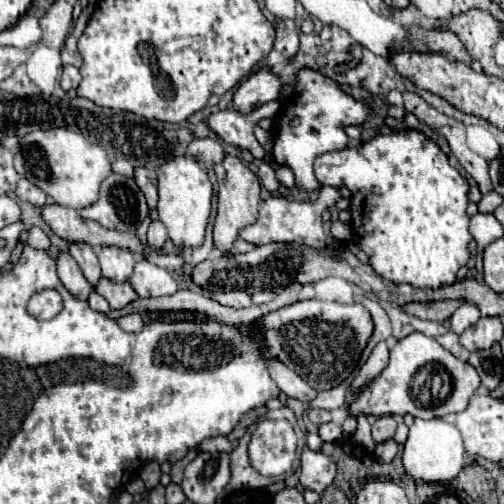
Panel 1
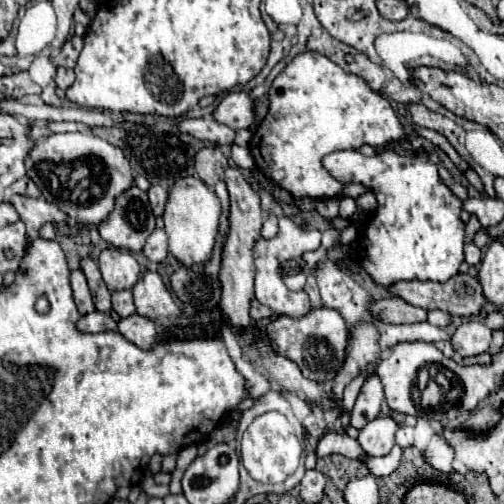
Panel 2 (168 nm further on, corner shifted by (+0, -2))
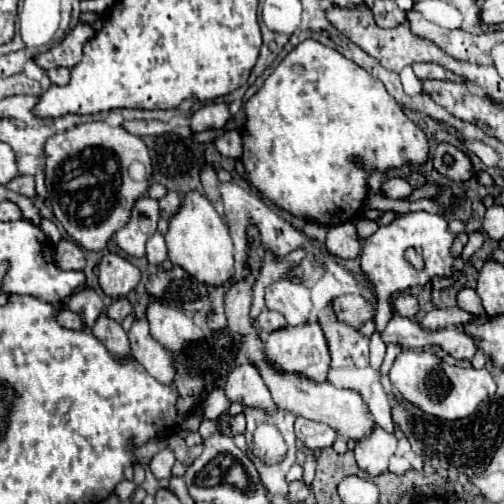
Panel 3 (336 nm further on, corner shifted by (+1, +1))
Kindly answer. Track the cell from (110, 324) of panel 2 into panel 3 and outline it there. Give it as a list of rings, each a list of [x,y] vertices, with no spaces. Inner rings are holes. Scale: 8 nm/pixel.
[[[62,310],[62,312],[58,314],[58,322],[60,322],[64,328],[70,328],[70,330],[86,330],[82,318],[80,318],[76,312],[72,312],[72,310]]]

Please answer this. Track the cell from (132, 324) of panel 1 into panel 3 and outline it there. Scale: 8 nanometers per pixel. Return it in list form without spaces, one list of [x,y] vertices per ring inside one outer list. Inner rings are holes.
[[[136,318],[132,328],[128,330],[128,340],[132,348],[132,356],[162,384],[170,384],[176,370],[172,364],[170,352],[148,332],[148,322],[144,318]]]

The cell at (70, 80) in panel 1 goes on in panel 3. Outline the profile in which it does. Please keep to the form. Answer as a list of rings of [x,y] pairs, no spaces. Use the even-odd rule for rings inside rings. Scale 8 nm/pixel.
[[[54,68],[54,70],[48,70],[48,78],[52,80],[52,84],[64,86],[64,84],[68,84],[68,80],[70,80],[70,70],[68,70],[68,68]]]

